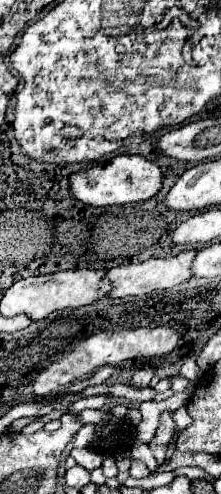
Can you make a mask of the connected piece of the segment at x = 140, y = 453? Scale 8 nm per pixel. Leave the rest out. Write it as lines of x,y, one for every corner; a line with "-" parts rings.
134,441
132,449
130,449
130,455
132,455
134,459
140,459
142,463
146,463
150,471
156,471
156,469
158,469
158,463
156,463
156,459
152,457
152,453
150,453
150,449
148,449
146,443
142,443
142,441

